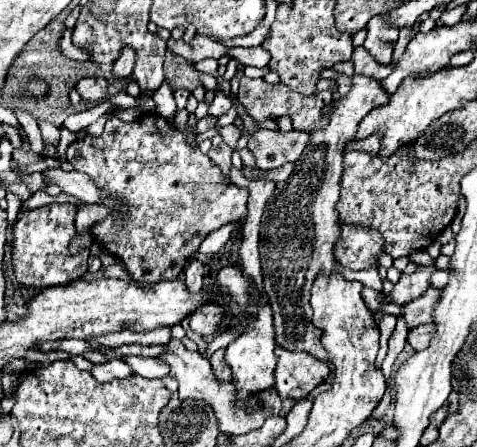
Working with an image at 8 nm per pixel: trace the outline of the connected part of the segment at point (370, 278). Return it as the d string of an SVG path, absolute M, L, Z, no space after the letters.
M337 263L338 271L346 278L348 281L358 281L362 286L370 286L374 288L376 292L382 292L382 280L378 276L378 270L362 270L362 272L354 272L340 263Z

